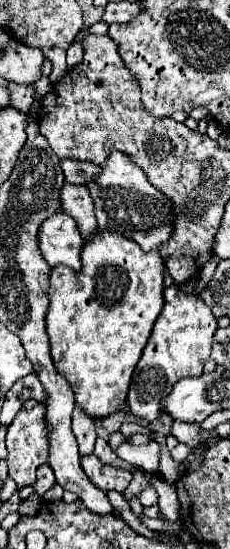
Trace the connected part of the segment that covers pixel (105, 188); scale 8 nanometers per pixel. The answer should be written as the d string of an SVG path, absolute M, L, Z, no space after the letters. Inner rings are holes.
M112 152L108 164L102 166L102 172L90 180L88 190L92 194L96 206L96 218L100 230L112 230L138 242L146 252L158 250L174 232L174 214L172 200L160 192L144 174L140 166L136 166L124 152Z

